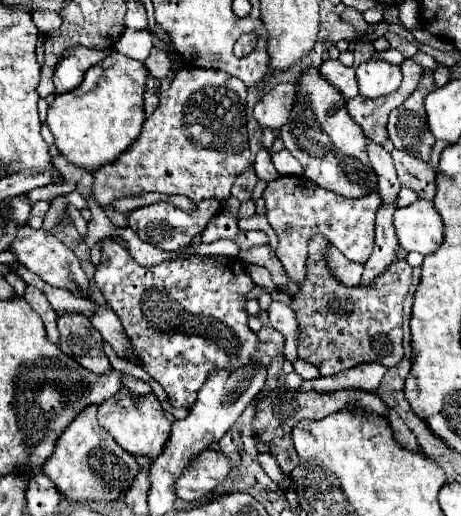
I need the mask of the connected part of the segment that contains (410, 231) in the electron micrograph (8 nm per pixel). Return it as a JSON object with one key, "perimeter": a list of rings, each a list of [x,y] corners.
{"perimeter":[[[416,200],[406,208],[396,208],[394,228],[406,252],[432,254],[442,242],[442,218],[430,200]]]}

